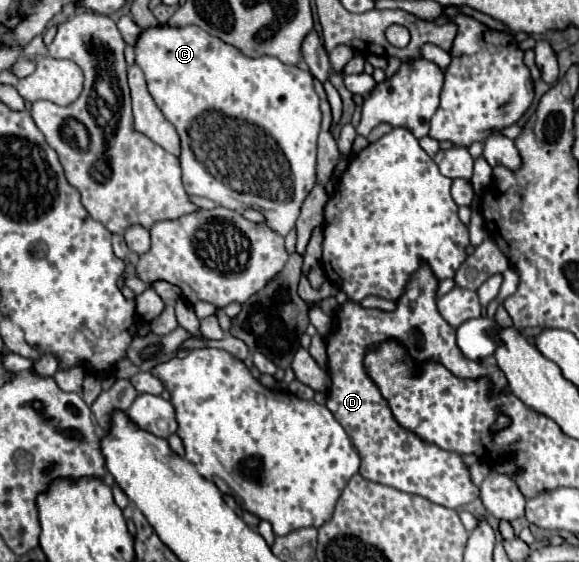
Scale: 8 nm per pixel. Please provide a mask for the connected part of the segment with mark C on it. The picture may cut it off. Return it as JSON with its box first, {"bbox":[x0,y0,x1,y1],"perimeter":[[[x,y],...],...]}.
{"bbox":[135,26,321,236],"perimeter":[[[199,26],[147,28],[135,44],[135,54],[135,62],[145,72],[149,94],[181,136],[179,160],[185,192],[205,196],[231,210],[247,210],[253,206],[267,218],[273,230],[285,236],[295,226],[301,202],[309,196],[317,180],[315,166],[321,110],[311,72],[285,66],[273,56],[249,58],[235,46],[205,34]]]}

